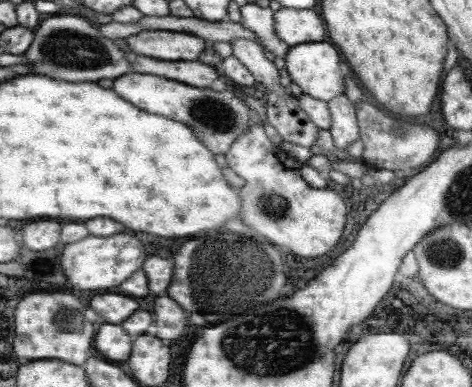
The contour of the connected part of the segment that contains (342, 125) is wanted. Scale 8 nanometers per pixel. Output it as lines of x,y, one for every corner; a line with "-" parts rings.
341,95
333,97
327,106
330,112
328,130
332,134
334,147
344,150
360,137
354,103
346,95

